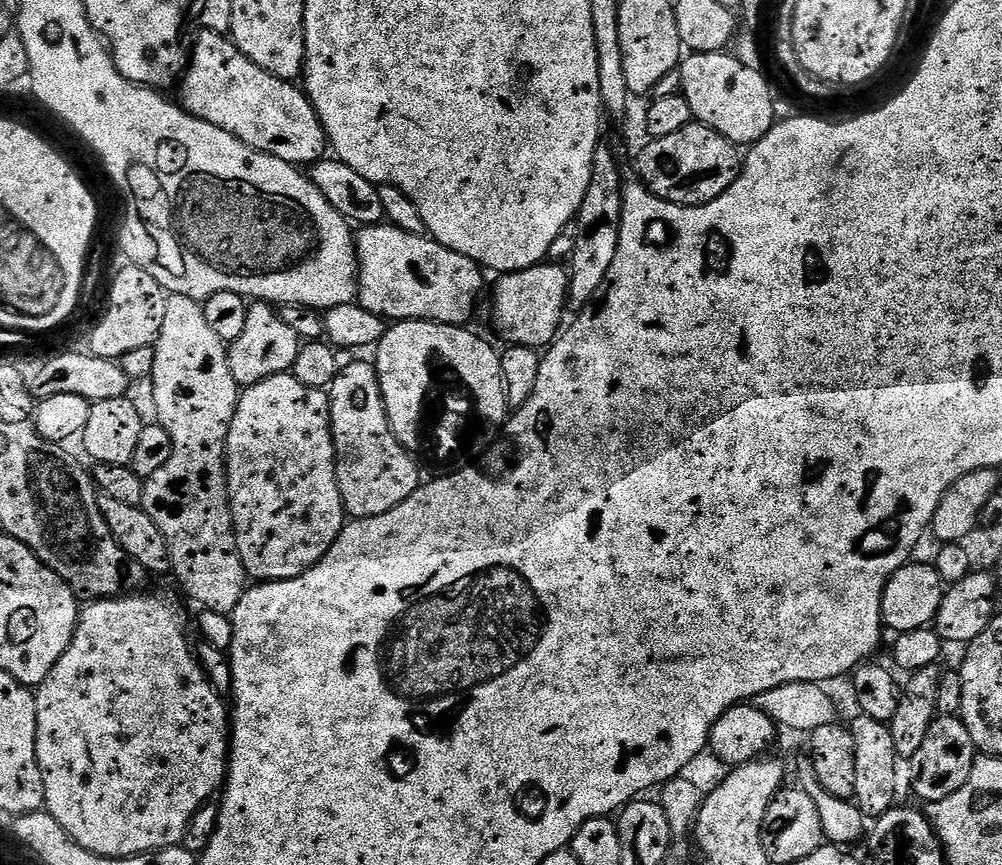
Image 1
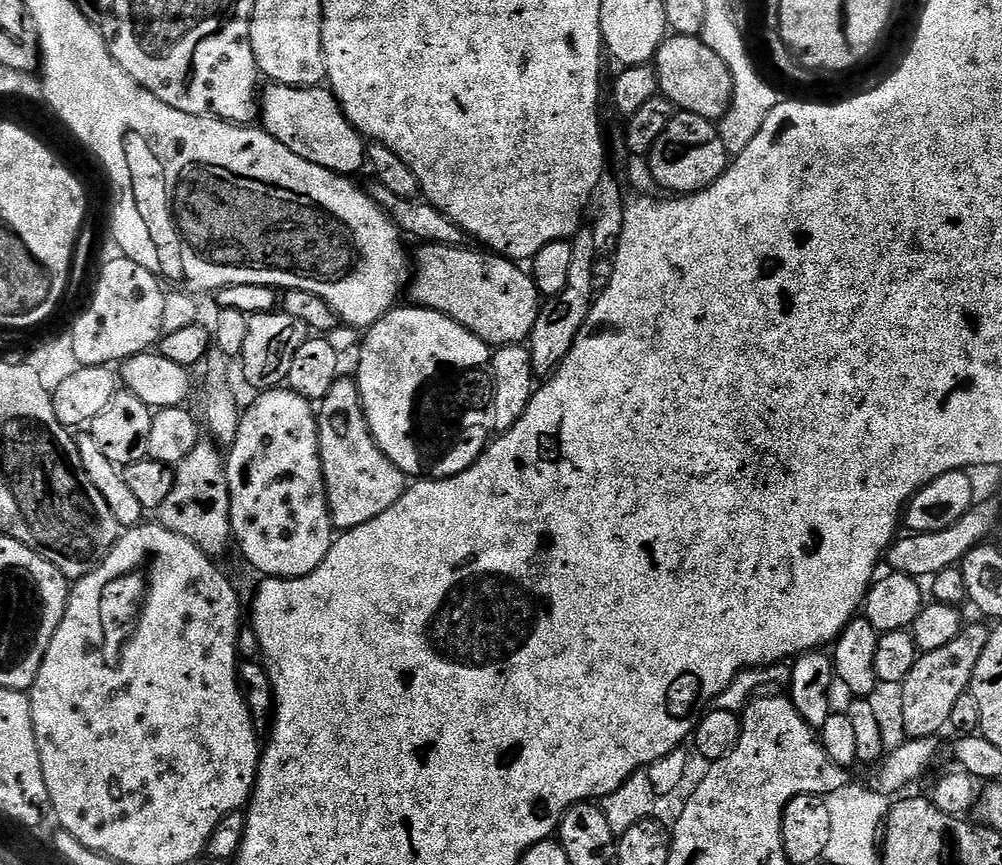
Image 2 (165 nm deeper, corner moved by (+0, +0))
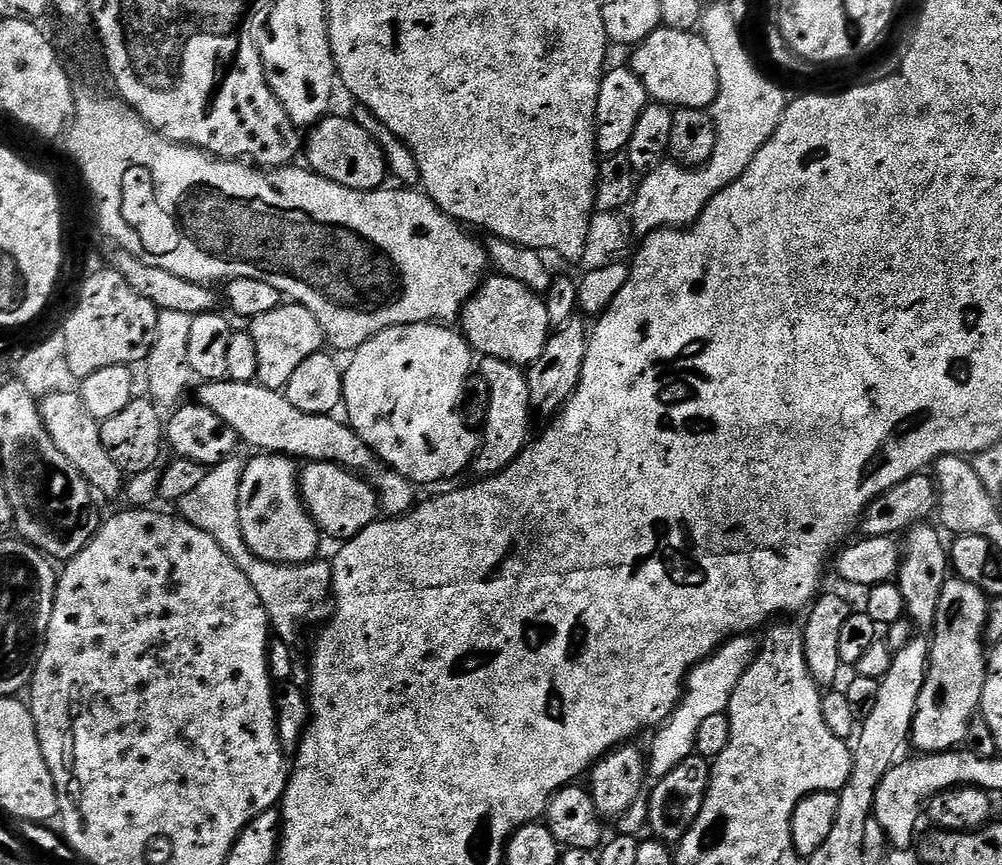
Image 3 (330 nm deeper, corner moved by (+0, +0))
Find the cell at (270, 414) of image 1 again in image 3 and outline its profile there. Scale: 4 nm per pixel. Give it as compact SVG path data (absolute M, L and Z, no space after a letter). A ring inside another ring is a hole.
M256 454L244 465L242 486L238 490L238 518L242 522L242 538L246 538L246 546L258 554L258 558L266 558L266 562L275 564L305 564L321 555L320 528L312 521L304 498L300 495L300 472L295 459L275 454Z

